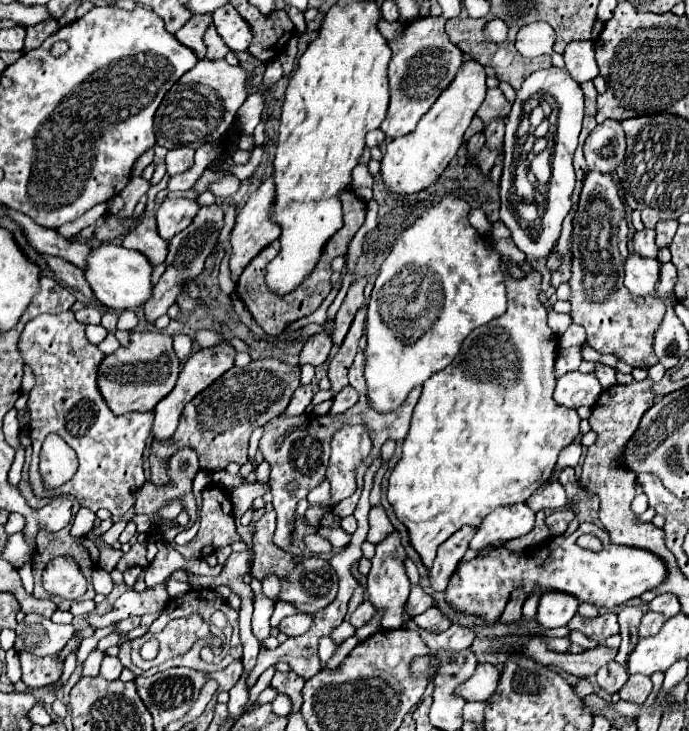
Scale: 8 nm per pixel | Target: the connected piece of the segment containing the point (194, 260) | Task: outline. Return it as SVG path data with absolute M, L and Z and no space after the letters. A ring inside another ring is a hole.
M209 205L209 207L201 207L199 213L195 215L193 223L183 229L181 233L177 233L171 241L169 241L169 255L165 259L165 273L159 277L159 283L155 285L155 291L153 291L153 297L147 301L145 305L145 317L149 323L155 323L157 317L165 315L167 309L177 301L177 295L183 291L185 283L195 279L201 271L203 271L203 265L205 265L205 259L211 255L211 251L215 249L217 245L217 239L219 239L219 231L223 227L223 209L219 205Z

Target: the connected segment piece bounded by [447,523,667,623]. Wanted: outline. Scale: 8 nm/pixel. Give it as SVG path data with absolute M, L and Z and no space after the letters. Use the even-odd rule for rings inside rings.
M581 523L573 535L569 537L559 535L547 539L545 543L525 553L509 553L505 549L497 549L487 557L467 561L449 579L447 601L457 609L487 617L487 623L493 623L501 617L511 591L517 589L519 585L525 587L527 595L531 595L537 583L541 591L565 591L575 595L579 601L611 609L633 597L641 597L645 591L659 587L665 579L667 579L667 563L659 555L655 557L655 553L639 547L613 545L605 529L593 523ZM581 533L597 535L603 543L603 549L599 553L581 549L575 543Z

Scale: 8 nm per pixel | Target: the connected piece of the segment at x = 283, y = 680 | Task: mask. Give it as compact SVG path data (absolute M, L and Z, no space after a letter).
M277 671L277 673L273 675L271 685L273 685L279 693L285 693L285 695L291 697L291 701L293 701L293 711L301 707L301 703L303 703L301 691L303 691L303 685L305 685L303 677L299 677L297 673L291 673L291 671L289 671L289 673L279 673L279 671Z

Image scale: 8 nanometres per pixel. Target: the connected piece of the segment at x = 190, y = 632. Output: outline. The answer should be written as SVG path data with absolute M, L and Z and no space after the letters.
M189 615L189 617L181 617L181 619L173 619L169 621L169 625L157 633L157 641L159 641L159 653L153 661L145 661L139 651L141 645L145 643L145 639L133 639L133 651L131 651L131 659L133 663L147 671L152 667L157 667L161 663L165 663L171 657L179 657L183 653L187 653L195 641L205 639L211 647L219 647L221 639L215 637L209 629L209 625L199 617L199 615Z

